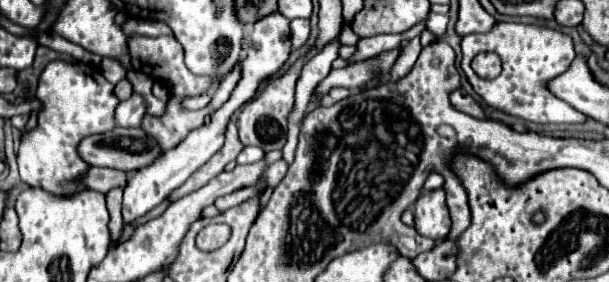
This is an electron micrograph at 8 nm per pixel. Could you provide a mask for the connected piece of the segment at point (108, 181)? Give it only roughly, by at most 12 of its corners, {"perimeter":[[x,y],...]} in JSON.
{"perimeter":[[92,167],[80,183],[108,193],[126,187],[128,173]]}

